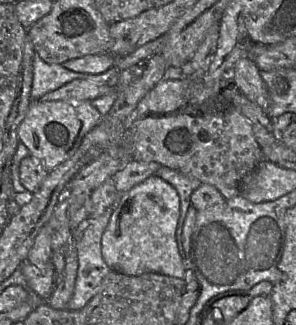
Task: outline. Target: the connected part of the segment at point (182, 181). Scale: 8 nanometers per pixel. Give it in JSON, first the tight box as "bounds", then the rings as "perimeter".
{"bounds":[157,166,202,252],"perimeter":[[[162,166],[157,171],[157,176],[171,184],[177,191],[180,198],[180,217],[176,230],[178,249],[181,252],[181,241],[183,241],[183,226],[191,203],[192,193],[202,185],[196,178],[182,174],[179,171]]]}

